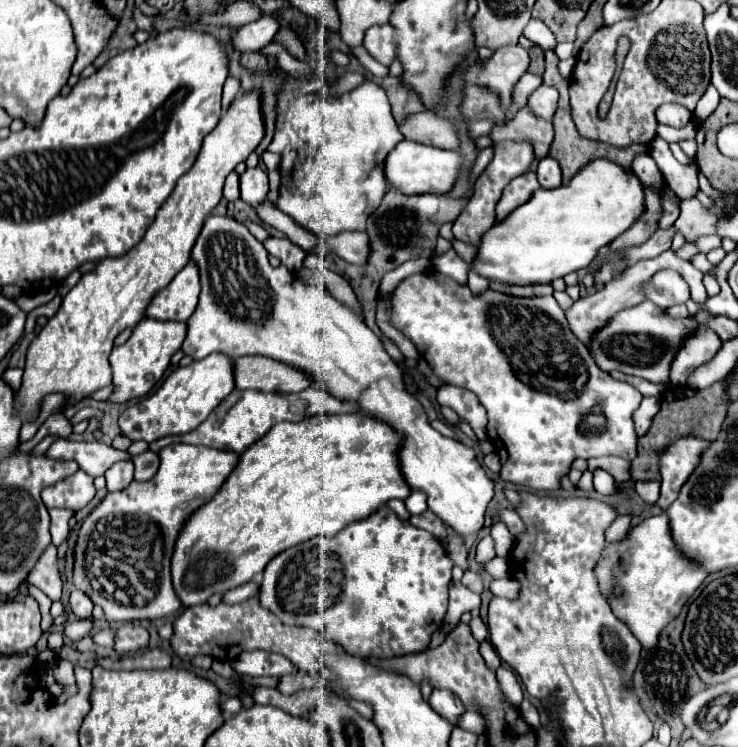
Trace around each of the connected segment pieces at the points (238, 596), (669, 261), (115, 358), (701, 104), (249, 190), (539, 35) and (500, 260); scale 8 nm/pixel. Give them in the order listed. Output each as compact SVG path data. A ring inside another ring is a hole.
M251 580L251 584L243 584L243 586L239 586L239 588L224 593L222 602L226 604L237 604L237 602L243 602L243 600L247 600L247 598L251 598L251 596L257 596L257 592L259 592L259 584Z
M667 250L667 252L663 252L661 256L657 256L657 258L653 258L653 260L641 260L641 262L637 262L635 266L629 266L627 270L623 270L617 278L613 278L611 282L607 282L607 284L605 284L601 290L597 290L595 294L583 296L583 298L579 298L577 302L573 302L573 306L567 308L567 312L565 312L571 332L573 332L583 344L587 344L587 342L591 340L591 336L595 334L595 330L599 330L601 324L607 324L607 320L609 320L615 312L619 312L619 310L623 310L623 308L629 308L629 306L635 306L635 304L643 302L643 294L641 294L641 290L639 290L641 282L649 280L655 272L665 270L665 268L677 270L677 272L683 276L683 280L689 284L691 300L693 300L695 304L701 306L701 310L699 310L693 318L695 318L697 322L707 322L707 320L711 318L711 312L703 308L703 304L705 304L707 298L709 298L707 292L705 292L705 286L703 286L703 272L699 272L697 268L693 268L691 262L679 260L679 258L675 256L673 250Z
M143 318L135 328L131 338L123 344L113 348L111 352L111 368L113 368L113 386L115 392L109 398L111 402L127 402L131 398L143 398L149 394L149 390L161 380L165 374L171 356L181 348L183 340L187 336L185 322L163 322L163 320L151 320Z
M709 86L707 88L707 92L703 94L703 98L697 102L697 108L693 110L693 118L695 118L695 122L703 122L717 106L719 106L719 92L713 88L713 86Z
M259 166L247 168L241 174L239 182L241 182L241 200L247 202L249 206L257 206L267 198L269 182L267 182L267 174Z
M535 18L529 20L529 24L527 24L527 28L525 28L523 34L531 42L535 42L537 46L541 46L543 50L549 50L549 48L553 48L557 44L555 38L553 38L553 34L551 34L551 30L541 20L535 20Z
M593 160L569 184L553 190L535 190L525 204L495 222L481 236L469 268L487 280L515 286L549 284L569 272L587 268L597 248L623 234L643 214L643 190L641 180L633 172L609 160Z

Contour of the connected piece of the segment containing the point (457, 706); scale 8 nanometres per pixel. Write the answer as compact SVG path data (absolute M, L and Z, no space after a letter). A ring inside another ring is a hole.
M433 690L431 696L429 696L429 704L437 714L447 718L451 724L455 724L457 718L465 712L459 698L453 692L447 692L447 690Z

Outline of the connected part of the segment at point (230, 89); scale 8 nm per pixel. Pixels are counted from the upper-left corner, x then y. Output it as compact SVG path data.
M227 78L227 80L225 80L225 86L223 86L223 110L225 110L227 106L231 106L231 102L233 102L235 96L237 96L237 92L239 92L239 80Z

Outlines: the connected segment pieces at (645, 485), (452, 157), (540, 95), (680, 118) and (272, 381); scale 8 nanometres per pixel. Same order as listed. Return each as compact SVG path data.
M637 482L637 494L647 502L655 504L659 498L659 482Z
M401 140L389 154L383 166L383 174L391 188L399 188L399 192L407 194L441 194L447 192L457 180L461 166L461 158L457 150L443 150L435 146L415 144L411 140Z
M542 84L535 92L529 94L525 106L535 116L539 116L543 120L553 120L553 114L555 114L555 108L557 108L557 96L559 96L557 92L556 89Z
M663 104L657 108L657 120L659 124L667 124L673 128L681 128L687 122L691 122L691 112L683 108L681 104Z
M239 356L233 360L235 368L235 386L239 390L263 390L263 392L299 392L311 386L311 378L303 376L303 372L295 372L295 368L287 364L279 364L277 360L267 360L265 356Z

